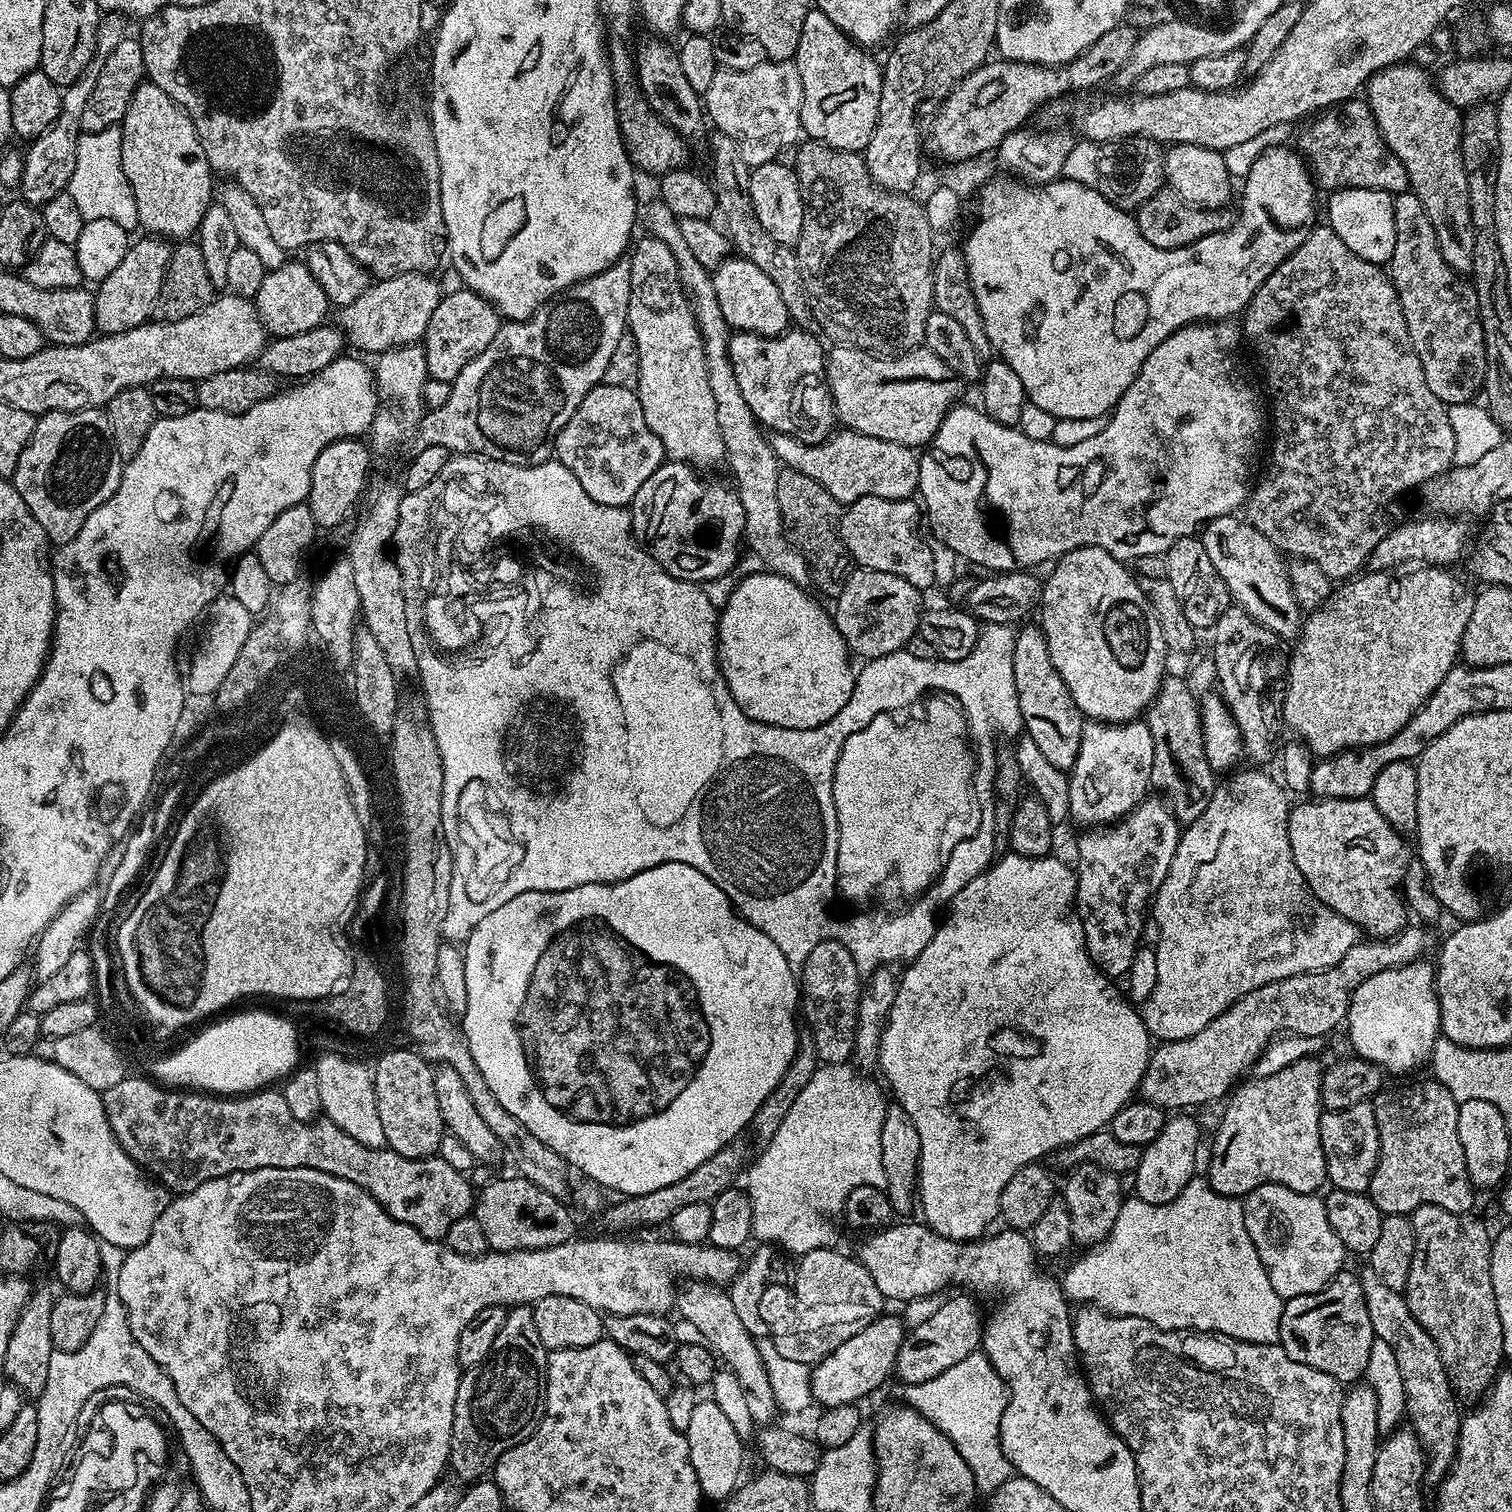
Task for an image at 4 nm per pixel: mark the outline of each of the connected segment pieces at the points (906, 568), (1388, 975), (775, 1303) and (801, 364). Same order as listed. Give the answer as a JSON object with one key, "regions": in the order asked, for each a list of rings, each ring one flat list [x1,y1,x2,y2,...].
{"regions":[[[873,496,858,498,858,502,843,509,840,537,849,557,859,567,882,570,886,574,898,574,898,578,906,578,910,586,927,590,935,585,933,559,926,536,920,533,922,512,918,504,916,509,916,504,915,499,891,500]],[[1421,958,1401,967,1384,970,1358,986,1348,1007,1346,1026,1349,1027,1350,1042,1355,1050,1353,1053,1359,1059,1378,1065,1390,1074,1406,1074,1431,1059,1433,1047,1441,1035,1441,1014,1436,994,1435,965,1426,961]],[[819,1248,803,1253,799,1257,800,1265,796,1268,796,1281,792,1284,792,1292,796,1295,796,1305,788,1308,784,1316,780,1316,780,1300,775,1294,769,1294,762,1298,758,1310,762,1314,762,1322,766,1322,768,1327,768,1336,778,1348,782,1357,793,1362,806,1363,809,1366,817,1364,826,1354,838,1350,842,1342,854,1338,858,1330,870,1326,885,1311,886,1301,884,1296,878,1290,874,1278,866,1270,866,1266,860,1264,859,1259,847,1256,846,1253,840,1252,836,1248]],[[789,330,783,336,755,336,749,332,733,331,728,338,730,366,734,370,734,378,738,378,742,398,746,398,746,406,750,406,754,418,765,429,793,436,807,444,817,444,828,439,838,424,832,396,828,392,827,383,822,379,826,348,820,345,821,337,817,336,811,336,808,330]]]}

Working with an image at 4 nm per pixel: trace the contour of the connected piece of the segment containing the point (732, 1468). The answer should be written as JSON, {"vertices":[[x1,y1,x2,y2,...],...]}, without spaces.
{"vertices":[[711,1398,701,1399,694,1406,694,1415,688,1427,688,1457,694,1466,694,1474,698,1474,701,1493,717,1502,723,1502,736,1491,741,1483,740,1471,744,1468,745,1441,740,1440,734,1430,733,1423,726,1418]]}

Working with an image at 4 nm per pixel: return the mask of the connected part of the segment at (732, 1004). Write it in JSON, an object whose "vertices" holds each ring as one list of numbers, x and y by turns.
{"vertices":[[686,862,659,864,653,868,642,870,636,876,626,878,617,884,587,884,561,892,523,892,518,894,518,898,502,900,498,910,486,914,486,918,482,918,482,922,478,922,478,926,474,926,474,930,462,945,462,953,466,970,466,1012,462,1017,462,1023,464,1023,462,1035,478,1070,482,1070,482,1078,486,1078,486,1086,490,1086,490,1090,494,1090,494,1098,498,1098,498,1102,502,1102,504,1112,507,1115,510,1114,509,1117,512,1120,522,1122,522,1126,526,1126,526,1130,530,1130,530,1134,534,1134,534,1138,538,1138,538,1142,550,1146,550,1150,558,1153,566,1165,573,1169,576,1167,580,1171,581,1177,593,1180,601,1189,609,1188,612,1192,620,1192,616,1194,621,1197,650,1194,650,1190,658,1190,661,1186,670,1186,670,1182,678,1182,678,1178,686,1178,686,1174,690,1174,690,1170,698,1170,698,1166,702,1166,702,1162,706,1162,714,1154,718,1154,718,1150,733,1143,739,1137,736,1135,743,1128,747,1129,751,1125,753,1118,756,1117,756,1111,762,1106,762,1102,766,1102,769,1094,776,1089,782,1074,786,1074,796,1053,798,980,796,984,796,976,792,973,795,972,793,965,789,964,786,954,782,954,782,950,778,950,778,946,774,946,774,942,770,942,770,938,766,938,766,934,762,934,762,930,758,930,736,911,732,903,728,901,728,896,717,884,710,882,710,878,706,878,706,874,702,874,702,870,694,870,694,866,686,866]]}

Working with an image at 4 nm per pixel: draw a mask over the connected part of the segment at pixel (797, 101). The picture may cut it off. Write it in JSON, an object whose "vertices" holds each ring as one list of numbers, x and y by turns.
{"vertices":[[795,59,769,60,749,68,717,67,714,79,710,81,710,90,702,93,702,104,706,109,706,116,712,120,715,131,730,134,742,154,742,162,748,164,749,169,762,166,766,162,776,159,778,150,796,144,802,136,802,78,798,74]]}

